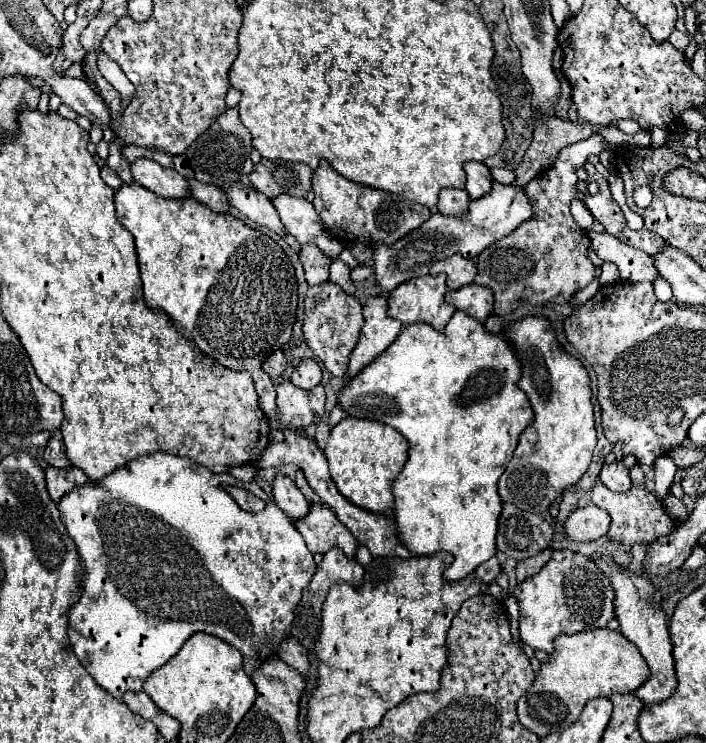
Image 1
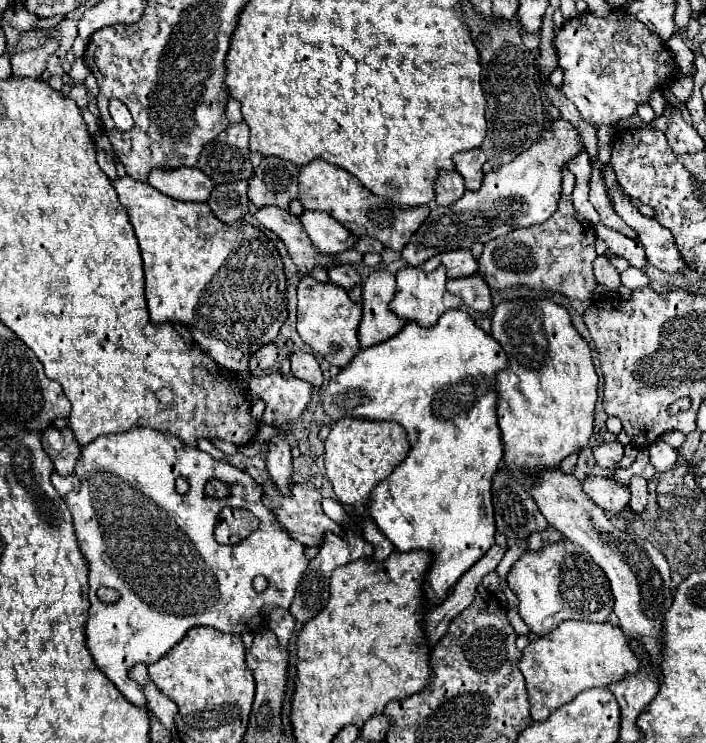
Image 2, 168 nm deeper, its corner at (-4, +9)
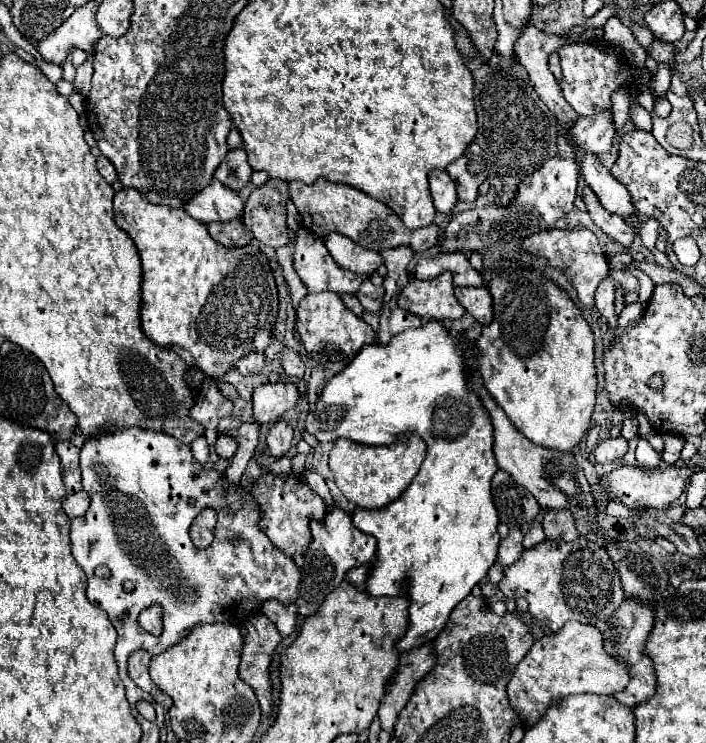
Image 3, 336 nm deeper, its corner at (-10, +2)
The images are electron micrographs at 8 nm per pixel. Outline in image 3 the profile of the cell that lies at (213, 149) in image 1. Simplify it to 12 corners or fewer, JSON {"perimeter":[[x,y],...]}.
{"perimeter":[[242,147],[228,151],[214,177],[232,191],[250,183]]}

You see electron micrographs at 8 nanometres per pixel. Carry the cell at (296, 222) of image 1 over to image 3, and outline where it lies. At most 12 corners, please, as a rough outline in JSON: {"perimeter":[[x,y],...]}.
{"perimeter":[[330,235],[324,245],[352,273],[372,275],[382,255],[348,237]]}

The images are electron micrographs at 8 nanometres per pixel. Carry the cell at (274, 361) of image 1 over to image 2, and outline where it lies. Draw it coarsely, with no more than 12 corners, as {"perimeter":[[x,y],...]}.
{"perimeter":[[266,344],[250,358],[252,372],[274,366],[276,344]]}

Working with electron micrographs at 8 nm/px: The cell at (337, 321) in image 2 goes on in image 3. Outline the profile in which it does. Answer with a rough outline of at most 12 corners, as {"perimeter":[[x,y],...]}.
{"perimeter":[[308,293],[296,331],[308,357],[340,373],[372,327],[334,293]]}

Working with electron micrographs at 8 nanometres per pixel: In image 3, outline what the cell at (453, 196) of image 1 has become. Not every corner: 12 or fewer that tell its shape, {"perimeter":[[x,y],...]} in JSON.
{"perimeter":[[444,169],[428,175],[436,211],[450,215],[458,201]]}

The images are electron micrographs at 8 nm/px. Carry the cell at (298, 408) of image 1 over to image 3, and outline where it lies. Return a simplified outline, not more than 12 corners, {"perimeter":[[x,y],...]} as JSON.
{"perimeter":[[292,381],[264,383],[252,393],[256,423],[274,423],[300,393]]}

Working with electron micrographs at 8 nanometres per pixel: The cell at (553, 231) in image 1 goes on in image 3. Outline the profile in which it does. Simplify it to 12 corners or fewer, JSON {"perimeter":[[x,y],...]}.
{"perimeter":[[542,231],[524,247],[560,267],[584,307],[608,277],[592,231]]}

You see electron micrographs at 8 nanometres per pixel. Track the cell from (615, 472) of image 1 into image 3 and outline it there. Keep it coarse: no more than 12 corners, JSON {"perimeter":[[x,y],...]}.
{"perimeter":[[610,437],[594,449],[596,463],[612,463],[628,451],[624,437]]}

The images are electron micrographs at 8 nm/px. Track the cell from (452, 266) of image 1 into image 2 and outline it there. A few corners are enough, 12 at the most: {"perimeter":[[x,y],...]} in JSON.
{"perimeter":[[452,250],[430,258],[422,270],[444,264],[448,278],[472,276],[478,270],[470,250]]}

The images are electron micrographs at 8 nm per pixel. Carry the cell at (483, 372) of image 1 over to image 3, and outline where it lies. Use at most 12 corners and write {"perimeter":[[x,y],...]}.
{"perimeter":[[440,321],[362,347],[306,415],[322,443],[428,447],[354,525],[412,651],[498,555],[492,421]]}

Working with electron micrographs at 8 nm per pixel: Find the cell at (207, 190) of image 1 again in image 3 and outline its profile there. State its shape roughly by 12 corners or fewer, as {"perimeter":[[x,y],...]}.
{"perimeter":[[242,221],[210,223],[212,239],[228,249],[252,239]]}

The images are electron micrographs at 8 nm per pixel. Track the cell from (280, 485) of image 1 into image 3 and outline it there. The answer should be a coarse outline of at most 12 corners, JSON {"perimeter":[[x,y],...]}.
{"perimeter":[[284,419],[266,433],[268,449],[280,459],[294,445],[292,425]]}

